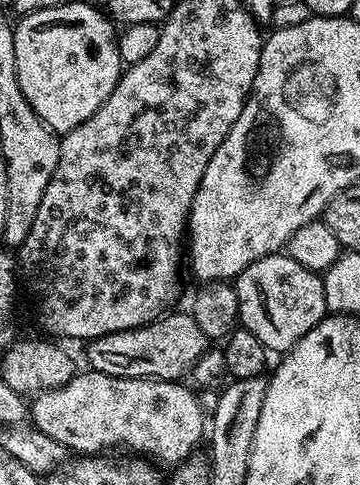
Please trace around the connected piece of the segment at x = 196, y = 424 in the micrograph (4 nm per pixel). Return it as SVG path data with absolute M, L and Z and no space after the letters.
M83 371L77 372L75 376L62 386L58 386L56 389L46 389L43 392L37 392L31 399L32 401L32 415L30 411L30 421L35 428L40 429L46 435L50 436L63 446L65 450L70 451L73 449L76 455L100 455L107 445L120 445L125 441L132 449L141 449L144 453L153 453L160 461L165 461L166 464L172 465L171 467L179 466L181 463L188 460L189 457L193 456L194 448L200 441L200 432L205 432L206 421L200 418L200 405L183 389L183 384L174 381L153 381L151 379L141 379L139 377L112 377L108 373L98 373L95 371Z

